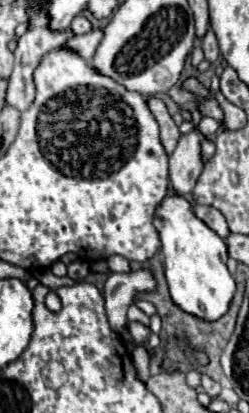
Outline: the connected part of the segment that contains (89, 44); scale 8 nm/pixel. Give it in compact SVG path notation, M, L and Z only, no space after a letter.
M93 30L89 34L83 36L73 36L69 38L63 48L73 50L75 54L79 54L83 60L89 62L89 58L93 58L93 50L97 50L97 42L101 40L101 30Z

